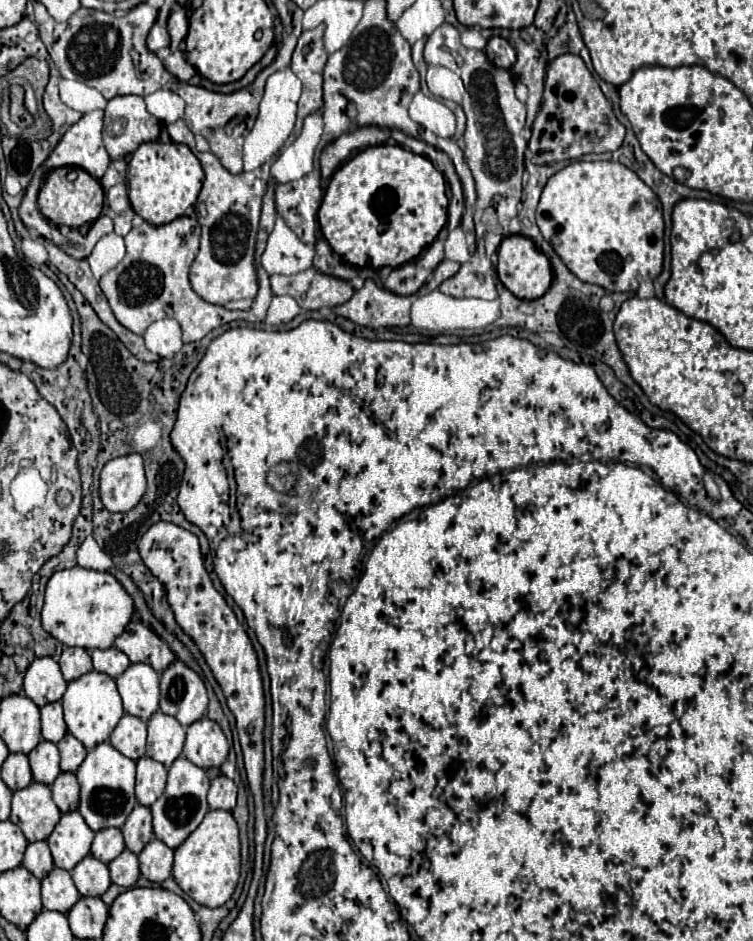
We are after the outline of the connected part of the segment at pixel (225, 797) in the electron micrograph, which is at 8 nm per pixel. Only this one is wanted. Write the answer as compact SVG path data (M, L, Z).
M217 776L211 782L209 788L209 806L213 810L233 810L235 808L235 796L237 796L237 786L233 784L233 780L229 780L227 776Z

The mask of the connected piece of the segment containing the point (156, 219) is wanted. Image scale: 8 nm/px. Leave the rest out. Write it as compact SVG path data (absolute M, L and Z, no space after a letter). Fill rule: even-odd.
M147 142L133 152L129 162L129 202L133 210L149 224L169 224L175 218L185 216L185 212L197 202L203 178L203 168L197 156L185 144Z

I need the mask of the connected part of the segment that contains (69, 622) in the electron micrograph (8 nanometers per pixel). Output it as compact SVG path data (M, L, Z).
M73 566L55 572L45 590L45 606L41 612L43 628L65 646L79 646L85 650L111 648L115 638L125 630L133 618L133 600L123 586L109 572L87 570Z

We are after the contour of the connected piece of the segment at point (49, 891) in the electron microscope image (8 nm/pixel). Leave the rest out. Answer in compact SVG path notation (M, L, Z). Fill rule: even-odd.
M53 868L41 880L41 894L43 894L43 908L61 914L67 914L81 898L71 880L71 874L61 868Z

